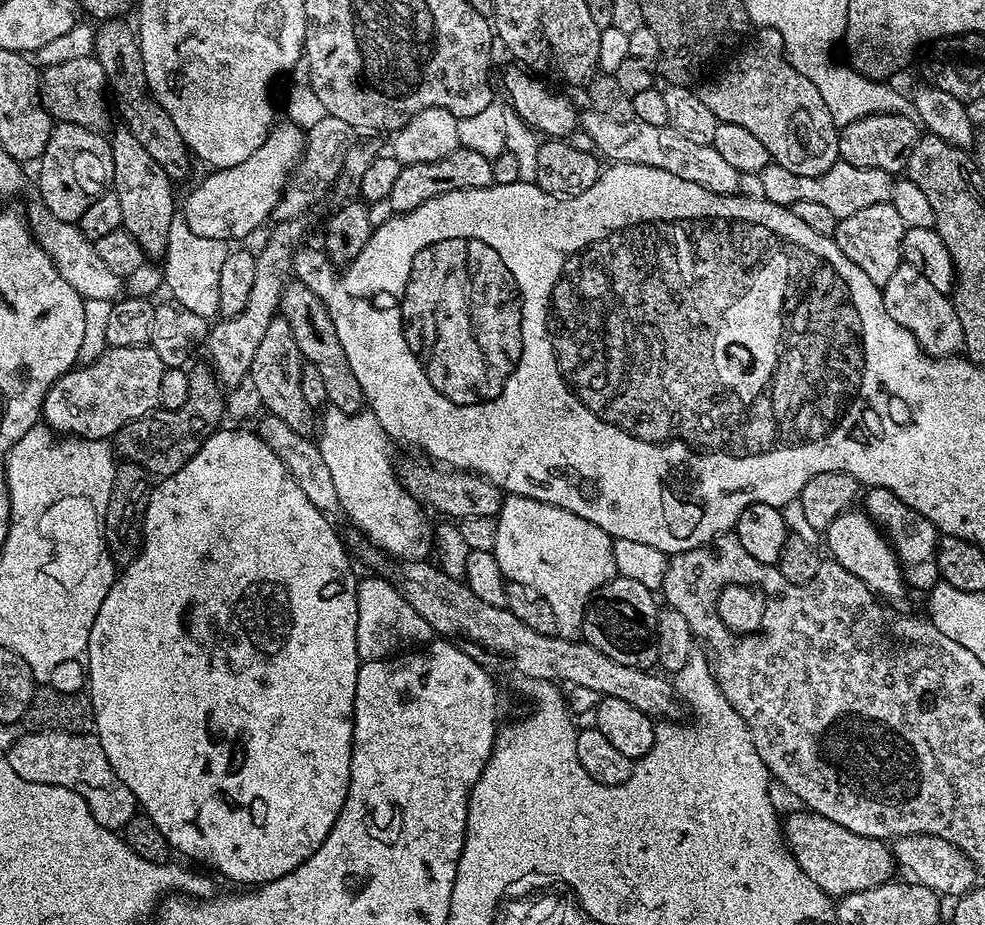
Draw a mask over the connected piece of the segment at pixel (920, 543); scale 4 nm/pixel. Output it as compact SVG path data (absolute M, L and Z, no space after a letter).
M868 488L862 496L862 508L896 551L900 573L904 576L905 585L909 589L917 588L921 594L927 594L932 591L935 584L941 583L936 557L938 530L925 516L918 514L918 510L906 506L906 502L898 498L898 494L885 488Z

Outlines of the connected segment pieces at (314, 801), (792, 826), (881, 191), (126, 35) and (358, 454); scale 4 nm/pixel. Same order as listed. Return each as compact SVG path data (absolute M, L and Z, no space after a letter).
M224 426L224 427L221 427L221 428L220 428L220 429L219 429L219 430L217 430L217 431L215 431L215 432L213 432L213 433L212 433L212 435L210 435L210 436L208 436L208 437L207 437L207 438L205 438L205 439L204 439L204 444L203 444L203 445L202 445L202 446L201 446L201 448L200 448L200 449L199 449L199 450L197 450L197 453L196 453L196 454L194 454L194 455L193 455L193 457L192 457L192 458L190 458L190 460L189 460L189 461L188 461L188 462L186 462L186 464L185 464L185 465L184 465L184 466L182 466L182 468L181 468L181 469L180 469L180 470L178 470L178 472L177 472L177 473L174 473L174 475L172 475L172 476L165 476L165 477L163 477L163 479L161 479L161 480L160 480L160 481L159 481L159 483L158 483L158 484L160 484L160 485L158 485L158 486L157 486L157 488L156 488L156 485L155 485L155 487L153 487L153 488L152 488L152 489L151 489L151 491L149 491L149 493L148 493L148 499L147 499L147 501L146 501L146 503L145 503L145 506L144 506L144 514L143 514L143 517L142 517L142 543L141 543L141 545L140 545L140 552L139 552L139 554L138 554L138 555L136 555L136 556L135 556L135 557L134 557L134 559L133 559L133 560L132 560L132 561L130 561L130 563L128 563L128 565L127 565L127 566L126 566L126 567L125 567L125 568L124 568L124 569L123 569L123 571L121 571L121 572L120 572L120 573L119 573L119 575L117 575L117 578L116 578L116 581L115 581L115 582L113 582L113 583L112 583L112 589L111 589L111 590L110 590L110 594L106 594L106 602L102 602L102 610L98 610L98 618L94 618L94 626L93 626L93 627L92 627L92 629L91 629L91 630L90 630L90 638L89 638L89 639L88 639L88 651L87 651L87 653L86 653L86 667L87 667L87 670L88 670L88 683L87 683L87 685L86 685L86 692L87 692L87 694L88 694L88 696L90 696L90 697L91 697L91 699L92 699L92 704L93 704L93 714L94 714L94 716L95 716L95 727L94 727L94 734L95 734L95 736L96 736L96 737L97 737L97 738L98 738L98 739L99 739L99 740L100 740L100 745L101 745L101 746L102 746L102 750L106 750L106 758L110 758L110 766L114 766L114 774L118 774L118 778L122 778L122 782L126 782L126 786L130 786L130 790L131 790L131 791L132 791L132 793L133 793L133 794L134 794L134 798L135 798L135 799L136 799L136 803L137 803L137 805L139 805L139 807L140 807L140 808L141 808L141 809L142 809L142 812L143 812L143 815L146 815L146 816L148 816L148 817L150 817L150 818L151 818L151 819L152 819L152 821L153 821L153 822L154 822L154 826L158 826L158 830L162 830L162 834L166 834L166 842L167 842L167 843L168 843L168 847L169 847L169 849L172 849L172 850L175 850L175 851L176 851L176 848L177 848L177 850L178 850L178 851L180 851L180 852L181 852L181 854L182 854L182 855L184 855L184 856L189 856L189 858L190 858L190 859L192 859L192 860L205 860L205 862L206 862L206 863L208 863L208 864L209 864L209 866L210 866L210 867L212 867L212 868L217 868L217 870L218 870L218 871L220 871L220 872L221 872L221 874L222 874L222 875L224 875L224 876L225 876L225 878L226 878L226 879L228 879L228 880L233 880L233 882L234 882L234 883L236 883L236 884L240 884L240 885L236 885L236 886L259 886L259 885L262 885L262 884L268 884L268 883L269 883L269 882L271 882L271 881L272 881L272 880L277 880L277 879L278 879L278 878L282 878L282 877L283 877L283 876L285 876L285 875L286 875L286 874L290 874L290 873L291 873L291 872L292 872L292 871L293 871L293 870L295 870L295 869L296 869L296 868L297 868L297 867L298 867L298 865L299 865L299 864L301 864L301 863L302 863L302 862L306 862L306 858L310 858L310 854L314 854L314 850L318 850L318 846L322 846L322 842L323 842L323 841L324 841L324 839L326 839L326 837L327 837L327 836L328 836L328 835L329 835L329 834L330 834L330 830L331 830L331 829L332 829L332 827L333 827L333 826L334 826L334 822L335 822L335 821L336 821L336 819L337 819L337 818L338 818L338 814L339 814L339 813L340 813L340 811L341 811L341 810L342 810L342 806L343 806L343 805L344 805L344 799L345 799L345 798L347 798L347 796L348 796L348 787L349 787L349 786L350 786L350 762L351 762L351 761L352 761L352 719L353 719L353 718L354 718L354 686L355 686L355 685L356 685L356 683L357 683L357 682L358 682L358 670L359 670L359 669L360 669L360 666L361 666L361 663L362 663L362 661L361 661L361 659L360 659L360 655L359 655L359 654L358 654L358 642L357 642L357 641L356 641L356 631L357 631L357 630L358 630L358 598L357 598L357 597L356 597L356 586L357 586L357 583L358 583L358 580L357 580L357 577L355 577L355 578L354 578L354 577L352 577L352 564L351 564L351 562L350 562L350 561L348 561L348 552L347 552L347 550L346 550L346 549L344 549L344 544L343 544L343 542L342 542L342 541L340 541L340 536L339 536L339 534L338 534L338 533L336 533L336 532L335 532L335 530L334 530L334 529L332 529L332 524L331 524L331 522L330 522L330 521L328 521L328 520L331 520L331 519L329 519L329 517L328 517L328 516L327 516L327 515L325 515L325 513L322 513L322 512L320 512L320 511L318 511L318 510L317 510L317 509L316 509L316 507L315 507L315 506L314 506L314 502L310 502L310 498L306 498L306 494L302 494L302 490L301 490L301 489L300 489L300 487L299 487L299 486L298 486L298 482L294 482L294 478L293 478L293 477L292 477L292 475L291 475L291 474L290 474L290 470L286 470L286 466L282 466L282 458L278 458L278 454L274 454L274 450L270 450L270 446L266 446L266 442L262 442L262 438L261 438L261 437L260 437L260 436L258 436L258 435L256 435L256 433L255 433L255 431L252 431L252 430L248 430L248 432L243 432L243 430L242 430L242 429L240 429L240 428L243 428L243 427L240 427L240 426L232 426L232 427L236 427L236 428L226 428L226 426Z
M799 810L792 812L782 824L784 843L798 862L802 874L814 882L830 898L849 896L862 890L877 888L893 879L892 849L883 840L875 840L838 826L817 812Z
M837 159L835 164L817 176L790 174L786 166L768 163L758 174L763 199L791 206L796 202L818 202L826 206L836 217L858 214L858 210L866 210L866 206L886 204L892 198L893 173L886 170L870 170L862 166L850 166L845 160Z
M124 18L103 21L96 28L94 55L106 74L110 100L114 105L115 115L117 112L124 119L123 127L130 134L134 134L134 138L138 138L138 143L150 153L150 158L154 158L154 162L158 162L158 166L162 166L162 170L166 170L173 182L180 182L188 172L190 153L182 134L178 134L178 126L170 122L170 114L162 110L162 106L153 98L148 88L140 38L137 29L133 25L131 28L128 22Z
M329 407L318 428L318 443L338 493L340 512L348 512L349 518L381 553L388 555L389 552L400 562L427 561L434 548L433 529L424 521L425 509L420 501L415 500L396 477L394 460L388 457L389 438L374 413L365 410L346 414Z

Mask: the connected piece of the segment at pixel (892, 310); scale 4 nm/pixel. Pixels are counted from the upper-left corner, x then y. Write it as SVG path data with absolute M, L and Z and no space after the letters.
M901 262L898 270L894 270L894 278L882 285L882 291L886 314L890 314L898 326L910 330L928 355L943 358L957 355L963 349L962 324L958 322L956 308L945 293L934 290L934 286L926 282L917 265Z

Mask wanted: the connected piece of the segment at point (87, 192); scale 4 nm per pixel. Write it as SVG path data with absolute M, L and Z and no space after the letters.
M57 123L53 127L50 134L50 142L46 142L46 150L40 155L38 161L38 167L40 167L40 192L38 192L38 198L46 206L46 210L50 210L50 214L54 214L54 218L58 218L62 222L70 222L75 224L83 221L83 216L91 210L96 204L96 199L103 194L104 191L109 191L112 183L112 171L114 170L114 158L112 157L112 146L107 135L101 134L97 129L87 128L86 126L78 126L77 124L61 124Z

